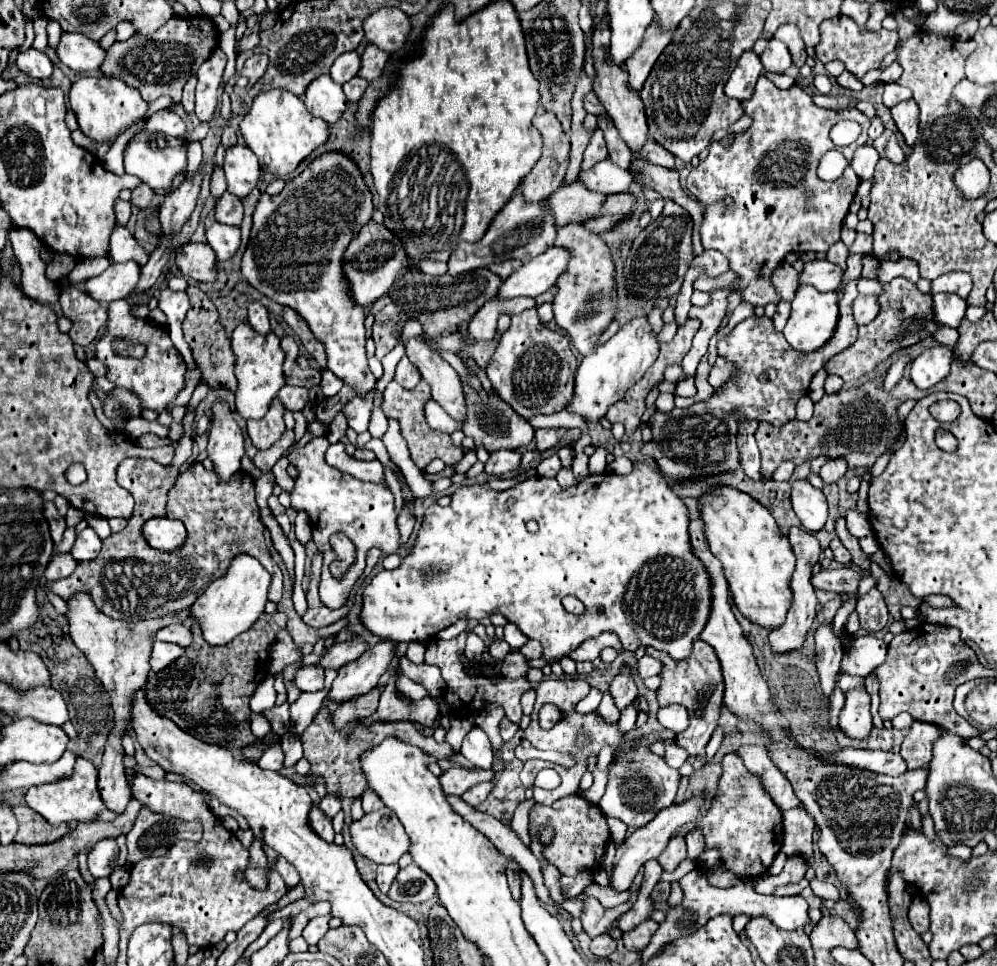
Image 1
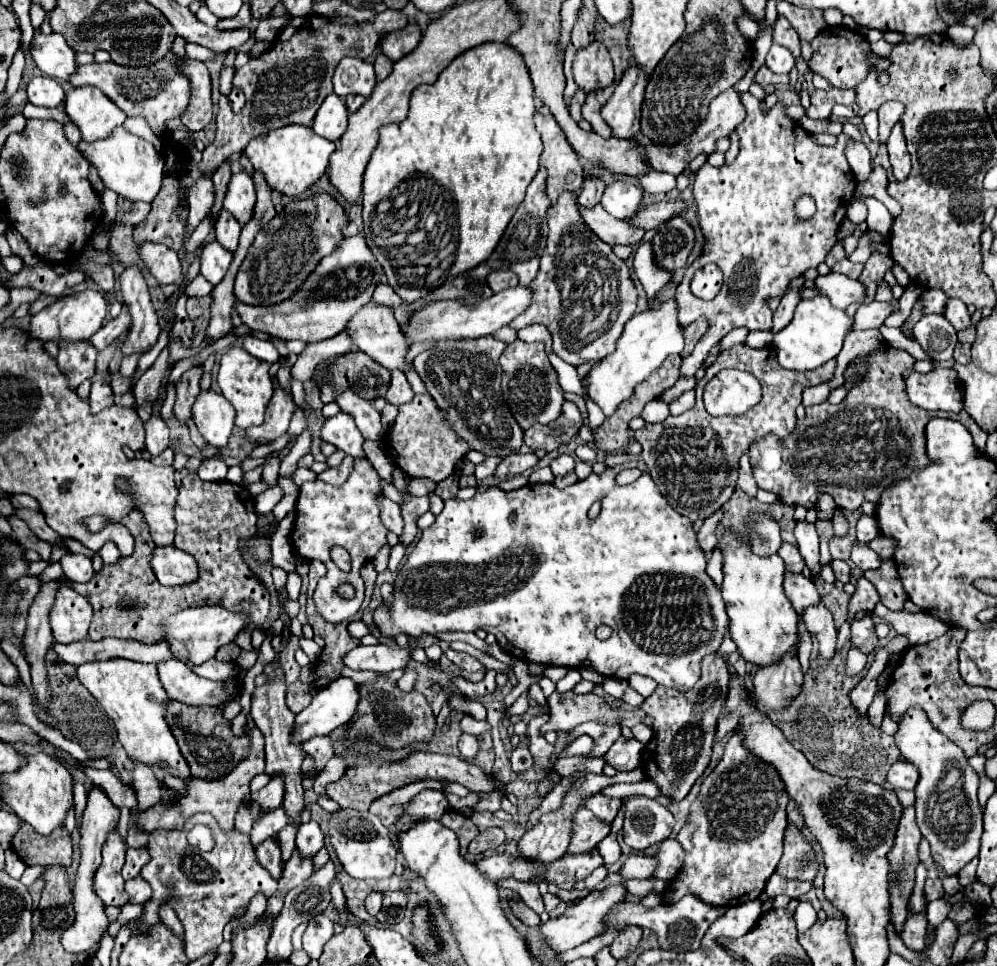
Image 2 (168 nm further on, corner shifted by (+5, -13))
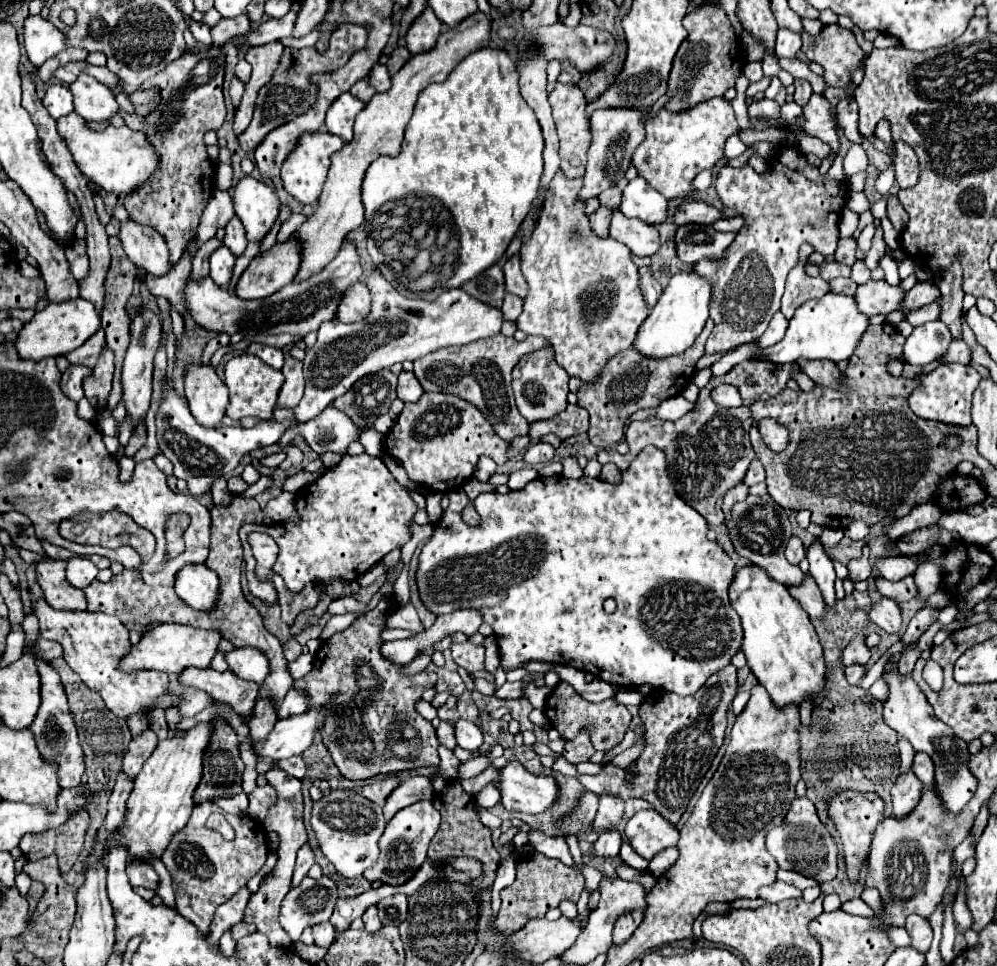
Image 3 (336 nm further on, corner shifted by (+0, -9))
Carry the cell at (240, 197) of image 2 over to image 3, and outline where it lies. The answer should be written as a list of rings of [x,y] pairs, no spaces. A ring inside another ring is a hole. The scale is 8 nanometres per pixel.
[[[245,176],[233,188],[233,206],[247,230],[247,240],[261,240],[277,220],[281,202],[269,184]]]

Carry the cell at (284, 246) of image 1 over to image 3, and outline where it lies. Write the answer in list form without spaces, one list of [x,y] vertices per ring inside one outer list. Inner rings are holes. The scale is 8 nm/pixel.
[[[291,234],[285,242],[275,242],[267,252],[257,254],[241,274],[235,294],[245,300],[267,298],[287,286],[301,266],[301,242]]]

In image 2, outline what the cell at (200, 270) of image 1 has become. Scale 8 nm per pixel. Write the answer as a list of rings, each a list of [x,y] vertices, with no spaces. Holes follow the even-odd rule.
[[[142,242],[138,244],[138,256],[160,284],[174,284],[182,278],[180,258],[168,246]]]

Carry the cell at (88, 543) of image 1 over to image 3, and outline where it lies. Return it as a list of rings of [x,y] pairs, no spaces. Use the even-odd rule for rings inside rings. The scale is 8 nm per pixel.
[[[73,556],[67,560],[67,580],[77,588],[89,586],[97,578],[97,572],[99,568],[89,558]]]

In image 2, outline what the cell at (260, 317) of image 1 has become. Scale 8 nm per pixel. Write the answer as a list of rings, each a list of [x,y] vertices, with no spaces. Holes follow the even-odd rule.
[[[246,336],[244,340],[244,350],[248,354],[252,354],[254,358],[262,360],[262,362],[268,362],[268,364],[274,364],[280,360],[280,354],[278,350],[274,348],[274,344],[266,342],[266,340],[260,340],[260,338],[254,338],[254,336]]]

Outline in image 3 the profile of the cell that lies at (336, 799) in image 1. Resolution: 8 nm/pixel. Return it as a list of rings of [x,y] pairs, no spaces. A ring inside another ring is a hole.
[[[305,842],[305,846],[299,848],[297,854],[297,864],[295,864],[295,874],[293,874],[293,886],[297,886],[309,872],[309,868],[315,864],[315,854],[313,848],[309,846],[309,842]]]

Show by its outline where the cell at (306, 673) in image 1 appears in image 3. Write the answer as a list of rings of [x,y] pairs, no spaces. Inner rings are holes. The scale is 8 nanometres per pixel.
[[[291,688],[281,704],[281,710],[279,710],[279,718],[287,718],[289,714],[301,714],[305,710],[309,710],[311,706],[311,700],[309,700],[309,694],[305,694],[305,690],[295,690]]]

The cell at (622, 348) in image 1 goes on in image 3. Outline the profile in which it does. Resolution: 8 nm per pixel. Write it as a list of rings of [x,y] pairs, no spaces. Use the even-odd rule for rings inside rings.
[[[695,272],[673,274],[659,302],[639,326],[639,332],[633,340],[633,348],[647,358],[667,358],[685,352],[701,334],[705,320],[709,318],[709,298],[711,286],[705,278],[699,278]]]

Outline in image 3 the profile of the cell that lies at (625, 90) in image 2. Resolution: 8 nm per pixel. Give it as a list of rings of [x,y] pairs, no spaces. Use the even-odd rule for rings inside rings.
[[[601,108],[593,112],[589,124],[591,124],[591,146],[587,150],[589,160],[581,188],[581,200],[599,196],[603,190],[619,182],[625,176],[633,150],[645,136],[645,118],[643,112],[637,108]]]

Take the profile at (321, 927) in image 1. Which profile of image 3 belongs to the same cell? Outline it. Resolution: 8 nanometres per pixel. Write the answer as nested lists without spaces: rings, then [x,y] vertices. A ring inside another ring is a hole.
[[[321,922],[321,924],[315,924],[313,926],[313,938],[315,938],[315,944],[321,946],[321,948],[329,948],[335,940],[335,926],[331,922]]]

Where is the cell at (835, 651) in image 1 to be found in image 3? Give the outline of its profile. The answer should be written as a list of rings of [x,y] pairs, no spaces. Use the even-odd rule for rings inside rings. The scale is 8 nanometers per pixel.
[[[809,574],[805,576],[805,582],[803,582],[801,586],[789,588],[789,592],[791,592],[791,596],[793,596],[795,600],[801,602],[801,606],[805,608],[805,612],[809,614],[809,618],[811,618],[813,622],[815,622],[815,620],[823,622],[823,620],[825,620],[825,616],[827,616],[827,604],[825,604],[825,600],[823,600],[817,584],[813,582],[813,578],[811,578]]]

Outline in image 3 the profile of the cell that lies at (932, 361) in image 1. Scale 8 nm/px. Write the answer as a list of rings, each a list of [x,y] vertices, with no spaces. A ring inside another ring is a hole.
[[[943,364],[929,374],[917,374],[917,388],[911,392],[909,408],[919,418],[939,420],[947,424],[971,424],[971,394],[977,388],[981,374],[967,364]]]

